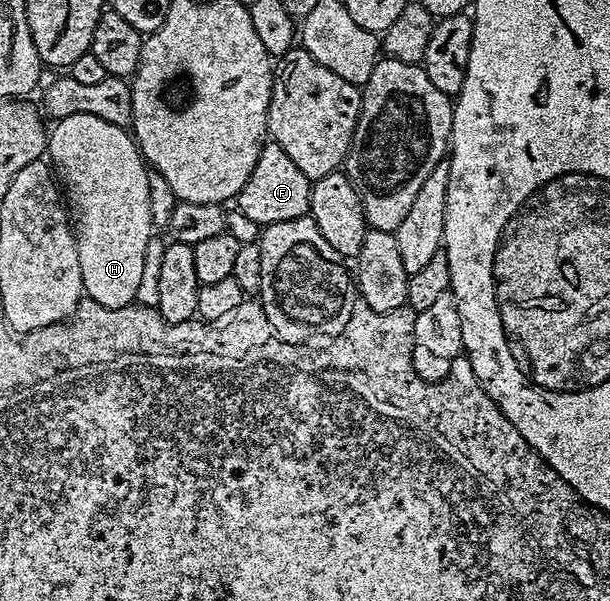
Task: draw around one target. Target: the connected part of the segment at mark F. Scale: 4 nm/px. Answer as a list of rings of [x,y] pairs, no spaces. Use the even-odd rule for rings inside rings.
[[[268,140],[263,146],[261,155],[257,159],[257,167],[253,167],[253,175],[241,187],[237,198],[237,208],[244,213],[245,217],[251,219],[261,227],[266,227],[278,221],[288,221],[298,217],[308,216],[311,207],[311,186],[312,182],[281,151],[277,142]]]

